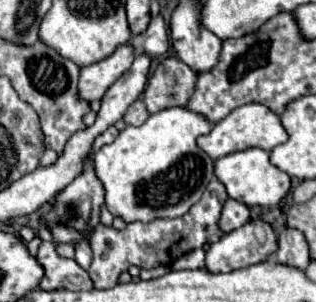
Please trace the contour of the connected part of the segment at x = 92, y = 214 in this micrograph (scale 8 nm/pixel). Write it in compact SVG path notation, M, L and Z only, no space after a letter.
M85 168L65 190L61 190L51 202L49 210L39 218L49 230L53 226L69 226L89 240L91 230L99 224L99 212L103 206L103 186L93 168Z

